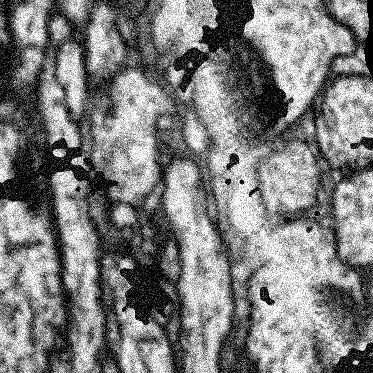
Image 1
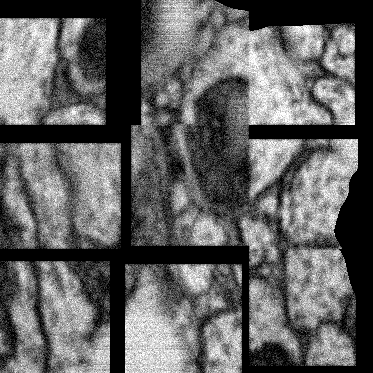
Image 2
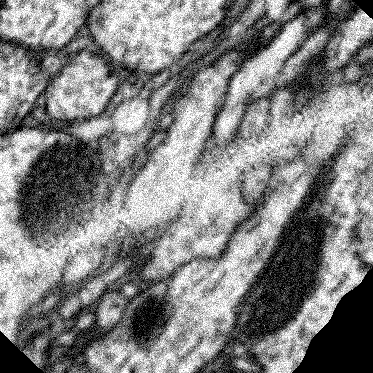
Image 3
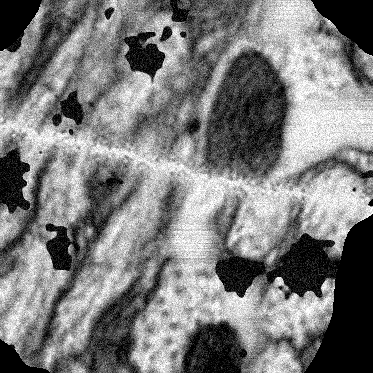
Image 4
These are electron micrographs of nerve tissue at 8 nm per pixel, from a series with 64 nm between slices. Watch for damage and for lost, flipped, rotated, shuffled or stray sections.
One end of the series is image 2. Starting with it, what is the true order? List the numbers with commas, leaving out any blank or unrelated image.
2, 4, 1, 3

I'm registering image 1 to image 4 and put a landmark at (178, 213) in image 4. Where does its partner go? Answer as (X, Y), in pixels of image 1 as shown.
(232, 232)

